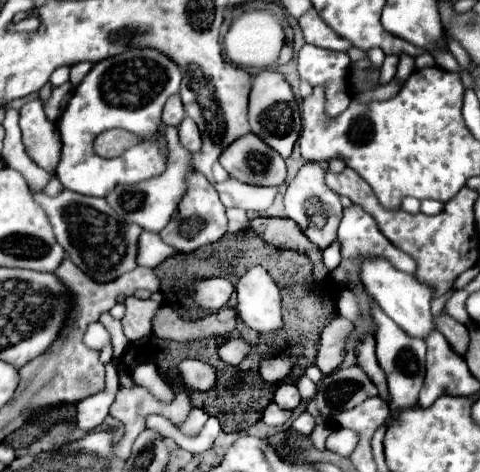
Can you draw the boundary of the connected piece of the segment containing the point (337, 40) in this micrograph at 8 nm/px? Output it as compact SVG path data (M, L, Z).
M309 10L303 18L299 18L299 26L305 34L305 40L323 48L331 48L331 50L339 50L339 52L347 52L349 48L353 48L353 44L345 38L341 38L337 32L333 32L317 14L315 10Z

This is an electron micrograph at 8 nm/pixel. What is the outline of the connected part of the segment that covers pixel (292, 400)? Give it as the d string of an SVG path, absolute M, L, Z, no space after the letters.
M281 384L275 392L275 402L283 408L283 410L293 410L301 404L301 396L295 384Z

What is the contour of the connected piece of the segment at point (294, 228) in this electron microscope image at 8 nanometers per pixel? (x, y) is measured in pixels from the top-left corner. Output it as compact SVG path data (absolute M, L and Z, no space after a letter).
M253 218L251 220L251 230L261 236L265 242L277 246L277 248L289 248L297 250L301 254L307 254L313 262L313 276L317 280L323 280L329 270L321 260L321 250L301 234L301 228L289 220L289 218Z

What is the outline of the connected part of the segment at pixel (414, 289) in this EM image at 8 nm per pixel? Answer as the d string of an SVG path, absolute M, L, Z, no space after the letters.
M377 258L377 260L363 260L361 268L361 282L365 284L367 292L377 300L381 310L397 324L401 330L405 330L413 338L425 340L433 330L433 314L431 314L431 298L433 290L425 284L421 284L413 274L405 274L395 270L387 260Z

